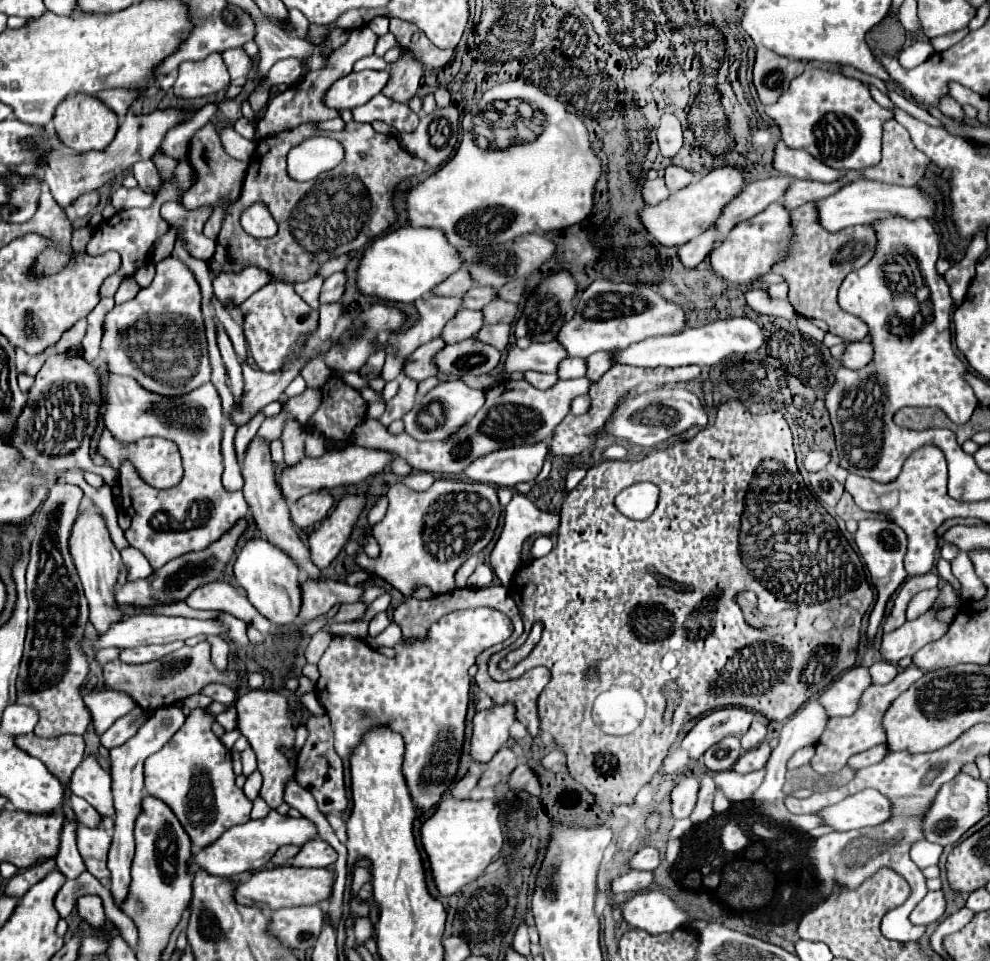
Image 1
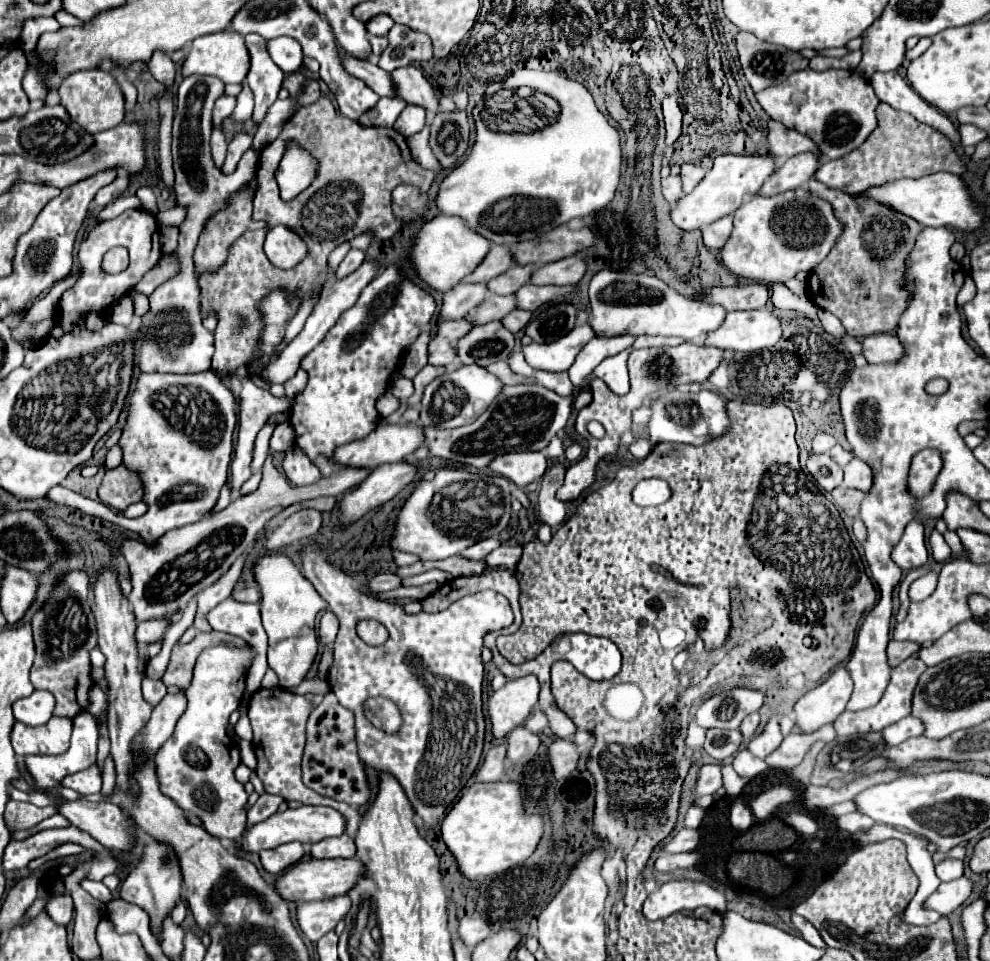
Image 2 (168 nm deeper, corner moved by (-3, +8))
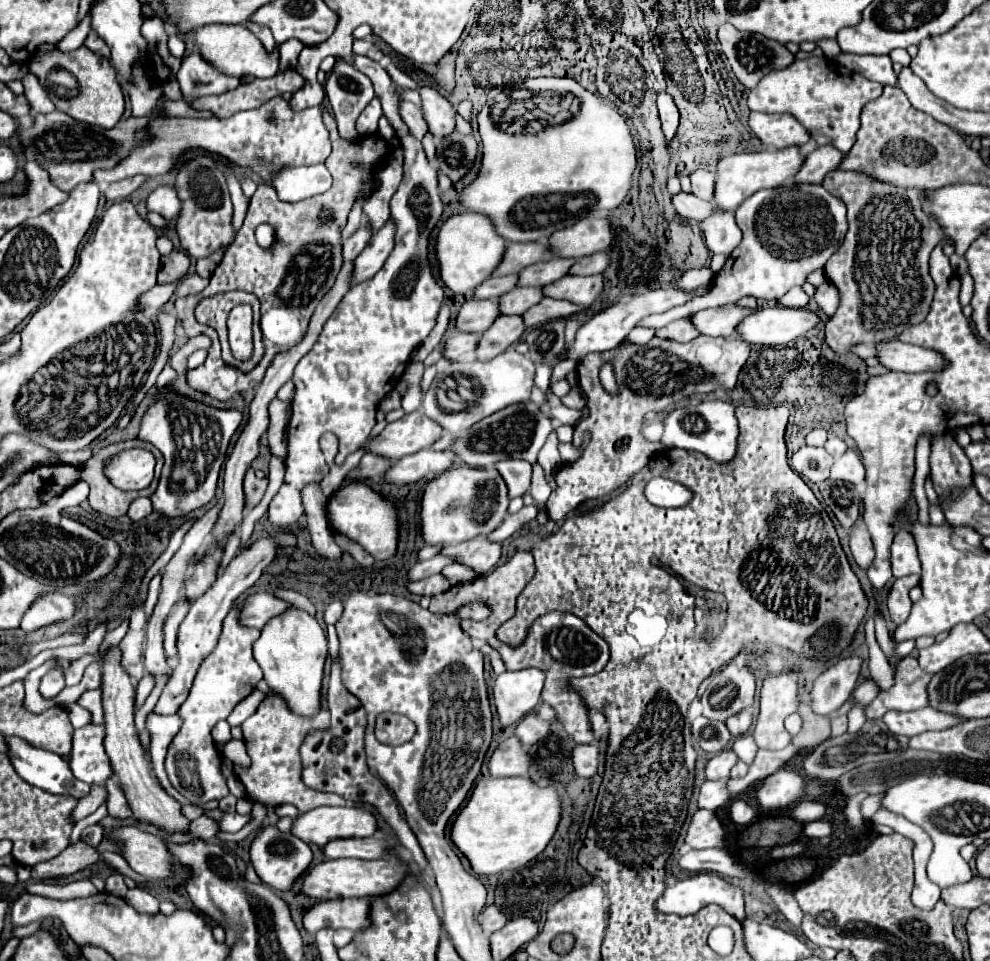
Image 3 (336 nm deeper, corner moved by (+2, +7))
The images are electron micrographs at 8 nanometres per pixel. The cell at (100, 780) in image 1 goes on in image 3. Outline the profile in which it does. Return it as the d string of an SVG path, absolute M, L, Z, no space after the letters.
M17 736L5 738L5 744L11 764L21 774L21 778L33 786L51 794L71 794L75 798L89 794L89 786L71 774L71 768L65 760L61 760L61 756L43 748L35 748Z

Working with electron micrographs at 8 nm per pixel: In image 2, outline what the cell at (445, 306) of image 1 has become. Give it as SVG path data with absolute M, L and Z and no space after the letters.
M460 283L456 287L452 287L448 293L444 293L442 297L442 307L440 307L440 319L442 321L450 321L450 319L462 319L466 317L470 311L474 311L474 307L478 303L482 303L482 299L486 297L488 289L482 283Z

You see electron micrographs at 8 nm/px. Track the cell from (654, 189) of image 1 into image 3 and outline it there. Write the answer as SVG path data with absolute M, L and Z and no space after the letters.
M685 192L673 196L673 206L675 206L677 214L691 218L691 220L705 220L711 214L719 212L719 208L713 206L713 202L705 202L701 198L695 198L695 196L685 194Z

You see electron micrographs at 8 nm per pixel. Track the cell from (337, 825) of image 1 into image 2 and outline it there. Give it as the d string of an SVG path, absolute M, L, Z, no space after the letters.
M260 687L258 691L252 693L250 703L248 703L248 717L254 729L252 747L258 757L256 773L260 781L264 783L266 793L280 795L286 801L300 801L304 805L328 805L340 811L346 819L346 835L354 837L358 831L358 823L360 823L360 813L356 811L356 807L322 797L316 791L308 789L300 779L300 759L302 759L304 743L306 743L306 719L310 711L312 711L312 703L306 697L296 695L282 687L270 687L270 689Z

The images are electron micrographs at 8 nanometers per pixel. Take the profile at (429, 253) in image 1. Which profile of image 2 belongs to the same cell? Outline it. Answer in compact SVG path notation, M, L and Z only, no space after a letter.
M436 215L428 221L424 221L414 235L414 243L408 251L408 261L414 265L416 275L434 291L448 291L456 283L460 283L462 277L472 273L476 265L486 257L488 253L488 239L468 229L460 217L450 215Z

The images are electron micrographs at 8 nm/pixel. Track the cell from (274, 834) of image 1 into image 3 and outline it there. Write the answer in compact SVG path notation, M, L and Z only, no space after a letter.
M319 806L293 822L293 834L305 842L325 846L337 838L367 838L377 830L377 818L367 808Z

